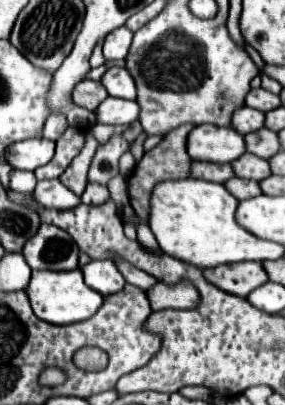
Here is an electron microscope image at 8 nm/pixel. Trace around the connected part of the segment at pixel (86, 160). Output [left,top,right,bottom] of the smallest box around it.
[60,129,98,195]

